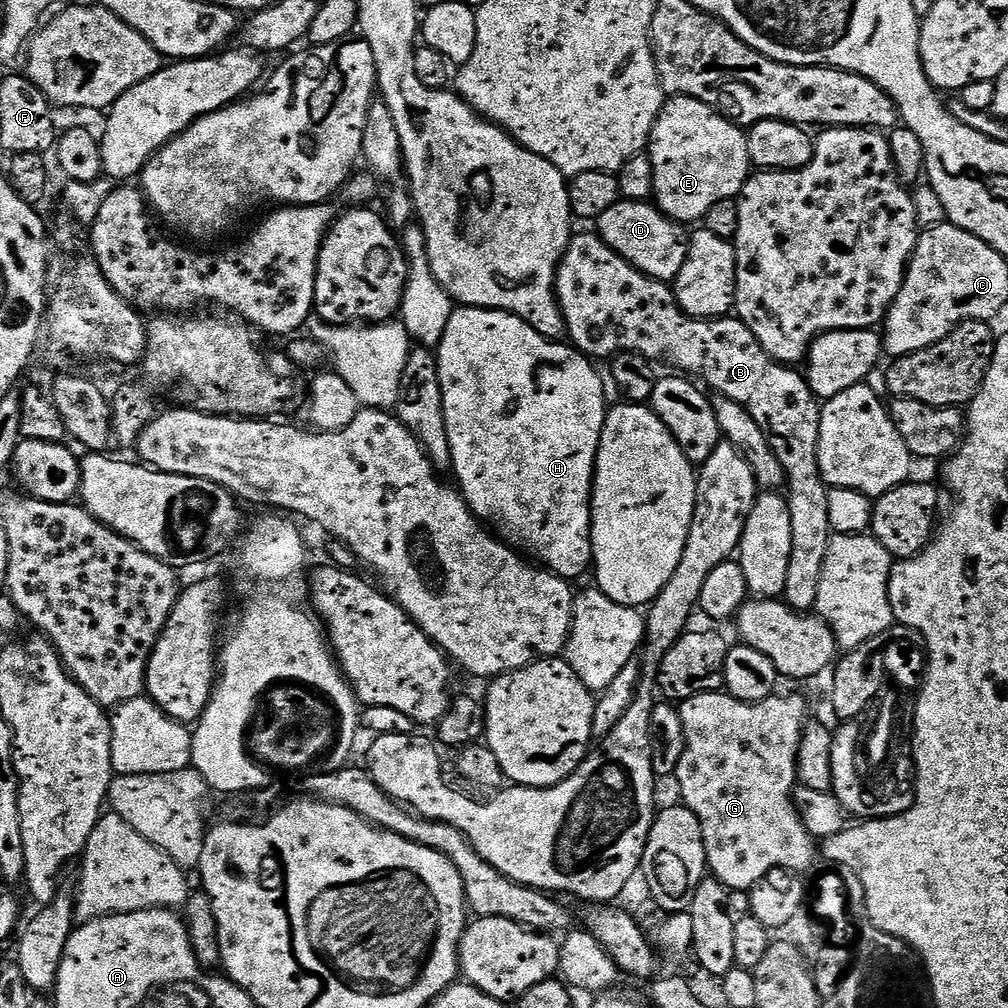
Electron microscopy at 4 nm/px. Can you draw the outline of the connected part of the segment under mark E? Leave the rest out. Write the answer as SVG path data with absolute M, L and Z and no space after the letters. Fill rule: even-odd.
M673 96L665 103L664 109L660 112L660 117L656 119L656 125L652 127L650 155L652 165L654 166L654 190L656 191L654 203L664 215L685 226L692 226L697 222L703 221L704 215L708 213L710 206L714 206L714 202L736 200L741 190L744 189L744 183L747 182L750 173L753 171L752 163L750 162L750 154L748 153L748 138L745 129L741 128L739 124L734 124L732 121L727 120L723 114L711 108L706 102L698 102L689 96Z

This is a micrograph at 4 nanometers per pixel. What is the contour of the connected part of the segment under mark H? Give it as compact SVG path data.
M467 306L457 307L453 311L446 325L444 337L438 345L436 365L442 386L446 438L450 438L452 472L454 477L456 476L455 483L458 485L460 495L468 504L468 509L505 544L527 554L533 561L543 565L547 571L563 576L569 582L576 582L587 568L589 571L593 567L592 477L596 471L596 451L600 445L600 435L606 415L602 379L599 378L597 365L583 352L577 352L567 343L547 340L542 334L538 334L538 330L530 327L523 316L513 316L510 312L501 312L494 308Z

